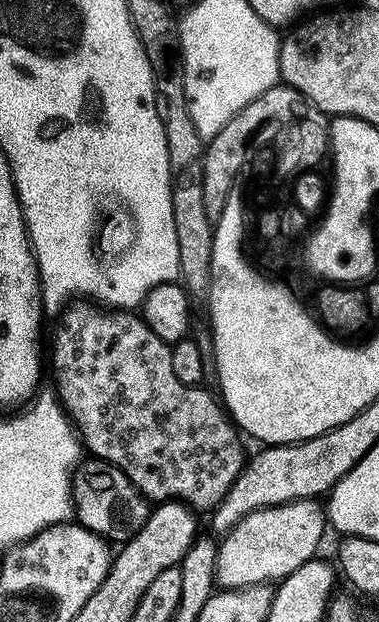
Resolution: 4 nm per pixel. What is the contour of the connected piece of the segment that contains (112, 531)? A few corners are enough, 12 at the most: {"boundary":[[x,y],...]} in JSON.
{"boundary":[[83,461],[73,517],[111,544],[144,528],[152,509],[120,468]]}

